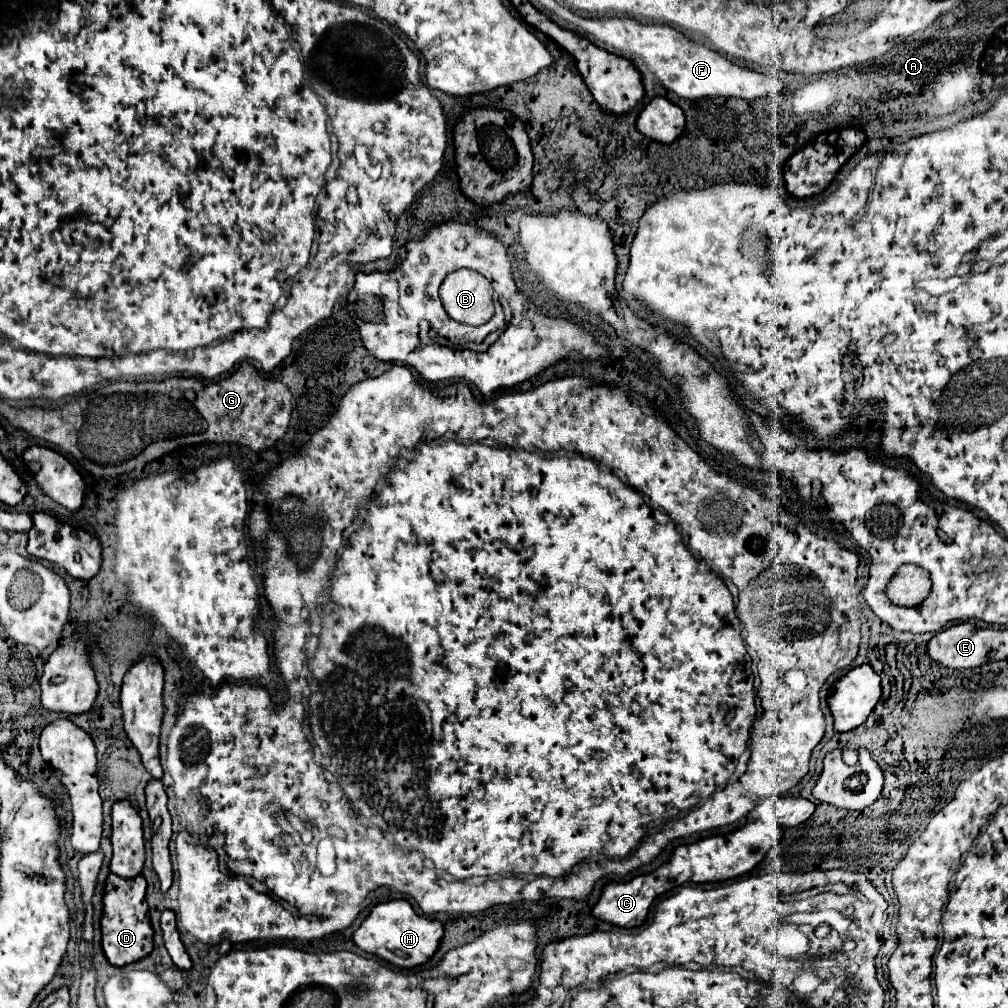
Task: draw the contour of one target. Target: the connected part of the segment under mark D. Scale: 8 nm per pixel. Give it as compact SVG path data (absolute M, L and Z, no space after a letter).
M109 874L103 892L103 916L101 916L101 944L107 960L113 966L127 966L145 958L153 950L153 928L149 922L149 908L145 902L147 882L143 876L121 878Z

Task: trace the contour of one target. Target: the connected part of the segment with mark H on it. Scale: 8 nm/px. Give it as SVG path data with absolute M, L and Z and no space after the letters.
M391 900L377 904L361 926L353 932L353 942L367 954L375 954L399 968L415 968L425 964L439 946L443 924L419 916L407 900Z

